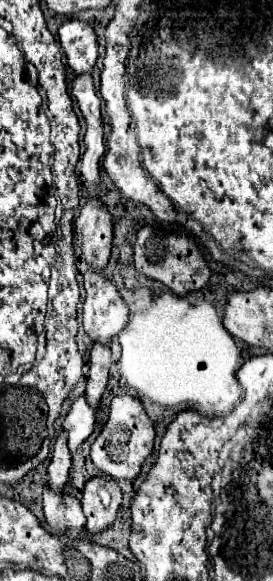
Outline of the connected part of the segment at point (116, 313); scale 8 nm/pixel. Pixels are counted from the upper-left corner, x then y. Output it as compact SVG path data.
M100 272L84 274L86 298L82 306L82 324L92 340L108 344L128 322L128 306L122 300L116 284Z

